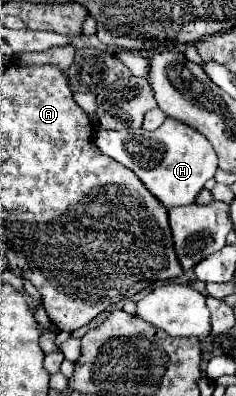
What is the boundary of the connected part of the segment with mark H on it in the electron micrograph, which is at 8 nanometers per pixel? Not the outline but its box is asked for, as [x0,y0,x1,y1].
[92,118,218,208]

